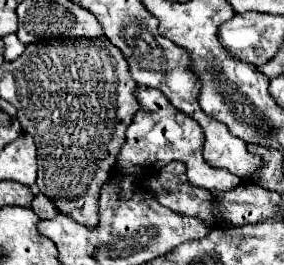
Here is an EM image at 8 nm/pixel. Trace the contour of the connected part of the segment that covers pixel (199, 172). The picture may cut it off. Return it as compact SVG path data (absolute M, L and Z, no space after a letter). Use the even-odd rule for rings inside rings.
M137 88L135 92L139 100L139 110L133 118L133 122L127 128L127 150L121 150L117 158L117 166L121 172L127 174L139 174L139 176L153 176L157 174L165 164L173 160L185 162L187 170L191 172L191 184L197 188L205 188L211 192L225 192L233 190L241 178L235 174L229 174L229 170L211 168L205 158L201 156L203 150L203 130L197 120L189 118L187 114L181 114L161 90L155 88Z

